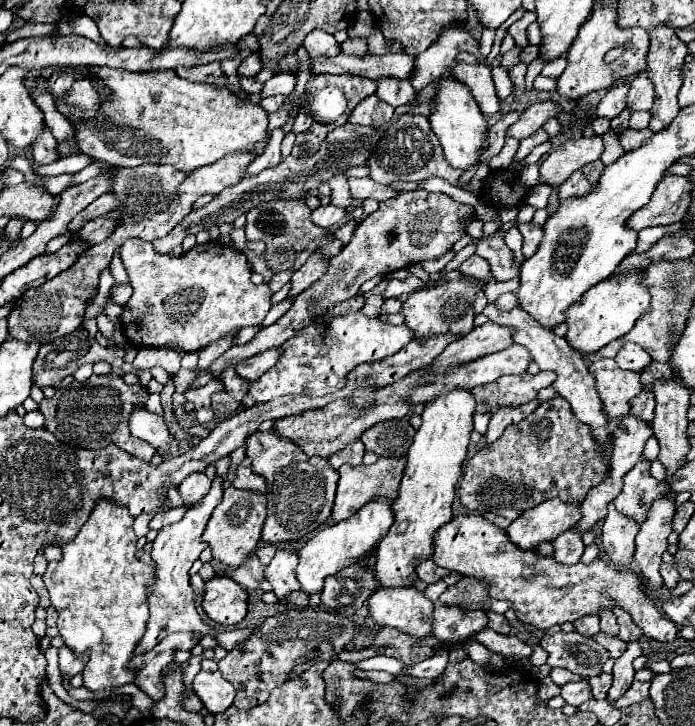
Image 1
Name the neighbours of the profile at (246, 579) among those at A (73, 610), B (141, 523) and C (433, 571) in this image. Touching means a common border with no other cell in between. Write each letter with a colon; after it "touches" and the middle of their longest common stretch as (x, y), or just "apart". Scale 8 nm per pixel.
A: apart
B: apart
C: apart

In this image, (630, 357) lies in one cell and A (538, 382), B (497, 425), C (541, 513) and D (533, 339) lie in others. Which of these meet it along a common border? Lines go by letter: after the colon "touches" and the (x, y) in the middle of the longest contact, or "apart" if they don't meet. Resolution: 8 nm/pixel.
A: apart
B: apart
C: apart
D: apart

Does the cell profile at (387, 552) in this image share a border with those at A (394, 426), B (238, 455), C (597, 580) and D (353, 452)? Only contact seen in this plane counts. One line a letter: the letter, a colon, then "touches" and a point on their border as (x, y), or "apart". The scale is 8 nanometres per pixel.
A: touches (411, 443)
B: apart
C: touches (435, 533)
D: apart

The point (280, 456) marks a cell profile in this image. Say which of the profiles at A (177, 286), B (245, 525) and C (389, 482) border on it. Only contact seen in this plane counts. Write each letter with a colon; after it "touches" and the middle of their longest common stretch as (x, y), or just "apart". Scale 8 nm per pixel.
A: apart
B: touches (266, 516)
C: touches (332, 505)

